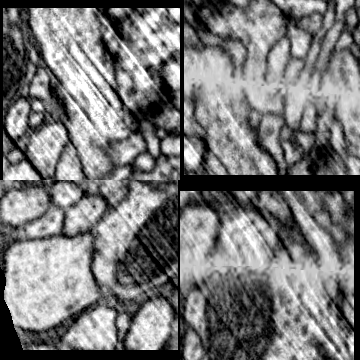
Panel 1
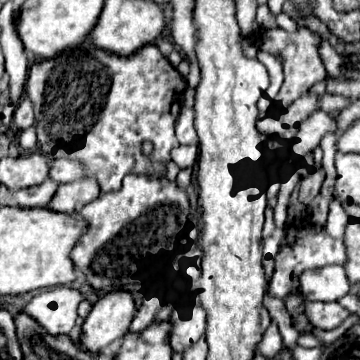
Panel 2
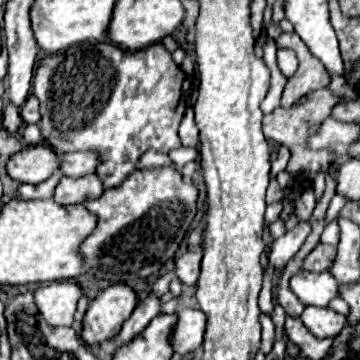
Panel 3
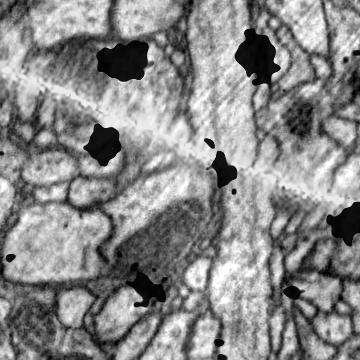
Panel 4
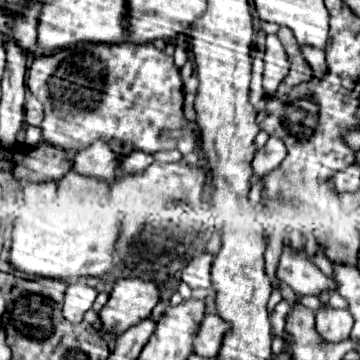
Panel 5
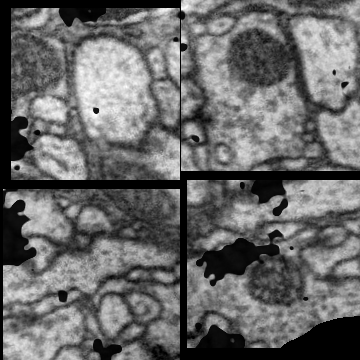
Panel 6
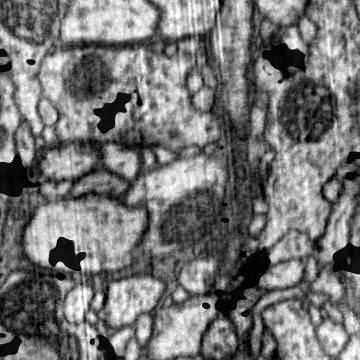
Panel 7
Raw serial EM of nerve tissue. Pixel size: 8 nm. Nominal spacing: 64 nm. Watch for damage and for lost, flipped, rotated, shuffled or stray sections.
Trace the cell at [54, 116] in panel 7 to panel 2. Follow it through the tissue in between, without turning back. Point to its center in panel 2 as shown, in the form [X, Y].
[24, 116]

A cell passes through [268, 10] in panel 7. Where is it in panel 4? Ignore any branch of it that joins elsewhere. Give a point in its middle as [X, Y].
[297, 2]

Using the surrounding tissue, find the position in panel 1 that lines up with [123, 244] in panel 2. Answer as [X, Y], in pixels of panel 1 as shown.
[148, 246]

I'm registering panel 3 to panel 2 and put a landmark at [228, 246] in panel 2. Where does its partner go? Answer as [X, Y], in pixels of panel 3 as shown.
[225, 248]

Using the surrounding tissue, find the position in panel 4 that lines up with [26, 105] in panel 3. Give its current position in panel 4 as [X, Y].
[36, 106]

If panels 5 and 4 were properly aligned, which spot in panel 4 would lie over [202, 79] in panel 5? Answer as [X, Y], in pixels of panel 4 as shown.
[200, 76]

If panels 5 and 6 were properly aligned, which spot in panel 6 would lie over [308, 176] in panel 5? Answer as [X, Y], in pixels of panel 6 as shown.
[218, 299]

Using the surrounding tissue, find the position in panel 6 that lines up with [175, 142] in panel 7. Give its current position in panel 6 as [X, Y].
[217, 158]

